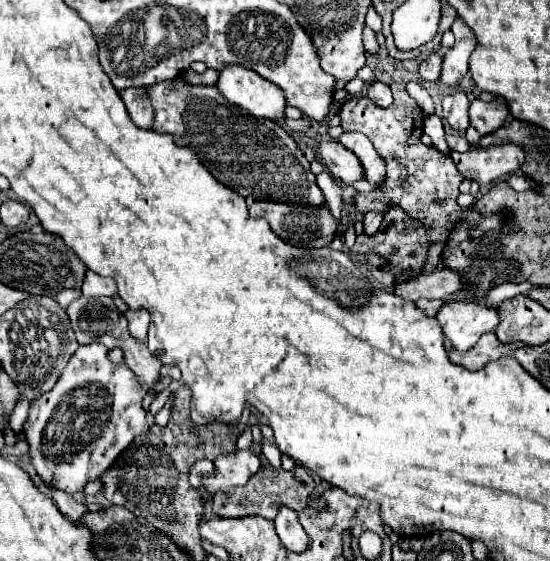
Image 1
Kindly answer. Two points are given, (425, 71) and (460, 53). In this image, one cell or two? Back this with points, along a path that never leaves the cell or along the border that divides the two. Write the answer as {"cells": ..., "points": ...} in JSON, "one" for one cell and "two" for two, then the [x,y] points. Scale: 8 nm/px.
{"cells":"two","points":[[439,82],[441,66],[443,63],[443,53]]}

